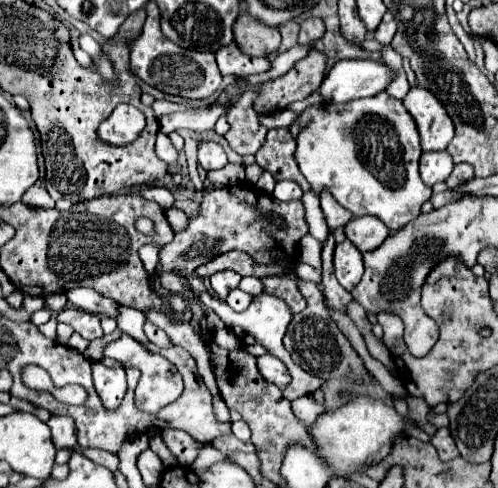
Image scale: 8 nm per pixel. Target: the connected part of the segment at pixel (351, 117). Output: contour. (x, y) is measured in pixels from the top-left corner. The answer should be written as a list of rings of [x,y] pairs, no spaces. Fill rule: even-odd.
[[[387,91],[379,95],[357,99],[345,105],[313,105],[307,107],[291,125],[289,131],[297,143],[295,161],[303,173],[303,177],[311,183],[311,189],[319,195],[321,191],[329,191],[335,201],[345,209],[383,209],[381,213],[371,211],[351,211],[355,217],[375,215],[379,217],[391,231],[401,229],[405,223],[413,221],[421,213],[421,205],[431,197],[431,187],[427,187],[417,171],[417,163],[421,157],[421,145],[417,127],[413,117],[405,111],[403,103]]]

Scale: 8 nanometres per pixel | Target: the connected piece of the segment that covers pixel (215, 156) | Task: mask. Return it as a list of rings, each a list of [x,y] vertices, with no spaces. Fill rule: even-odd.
[[[213,141],[199,143],[197,157],[199,157],[199,165],[207,167],[207,171],[209,169],[221,169],[221,167],[227,165],[227,155],[225,155],[223,147],[213,143]]]

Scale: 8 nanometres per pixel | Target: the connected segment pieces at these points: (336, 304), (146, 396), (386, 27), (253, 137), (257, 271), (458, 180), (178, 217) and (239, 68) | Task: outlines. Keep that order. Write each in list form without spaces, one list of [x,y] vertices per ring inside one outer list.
[[[327,241],[325,247],[323,247],[323,281],[321,281],[321,289],[327,297],[327,303],[333,311],[339,311],[339,313],[347,313],[347,305],[351,303],[351,293],[345,291],[339,281],[335,279],[335,273],[333,273],[333,247],[335,247],[335,241]]]
[[[121,331],[121,337],[115,343],[109,343],[105,347],[105,357],[113,357],[123,367],[137,367],[141,371],[141,379],[139,379],[139,385],[135,389],[135,407],[139,411],[157,413],[165,405],[173,403],[181,395],[181,391],[183,391],[183,379],[181,379],[179,371],[175,369],[175,365],[169,363],[163,355],[151,353],[143,343],[135,341],[131,335],[127,335],[123,331]]]
[[[389,11],[383,15],[383,19],[381,19],[381,23],[379,23],[379,27],[375,29],[375,33],[373,33],[373,37],[381,43],[381,45],[389,45],[391,43],[391,39],[393,39],[393,35],[395,35],[395,19],[393,19],[393,15],[389,15]]]
[[[255,89],[247,91],[239,99],[239,103],[227,113],[227,121],[231,123],[231,129],[225,135],[225,139],[229,147],[243,159],[255,155],[259,147],[263,147],[267,135],[267,127],[263,127],[257,121],[257,113],[251,109],[255,95],[257,95]]]
[[[229,251],[219,255],[217,259],[211,259],[207,265],[197,267],[197,275],[199,277],[211,277],[217,271],[225,271],[225,269],[233,269],[239,275],[253,275],[253,277],[267,277],[267,275],[285,275],[285,273],[295,273],[295,269],[285,271],[285,267],[261,267],[259,263],[253,261],[251,255],[243,253],[243,251]]]
[[[459,163],[459,165],[455,165],[453,173],[447,177],[445,183],[447,183],[447,187],[457,187],[457,185],[461,185],[461,183],[473,179],[473,177],[475,177],[473,167],[469,163]]]
[[[173,206],[171,209],[167,209],[167,211],[165,211],[165,215],[171,228],[173,229],[174,227],[174,231],[183,227],[184,228],[182,230],[187,228],[186,225],[188,224],[189,217],[182,210]]]
[[[231,43],[229,47],[221,47],[217,51],[217,63],[223,75],[235,75],[235,77],[257,75],[271,69],[267,57],[247,57],[237,49],[235,43]]]

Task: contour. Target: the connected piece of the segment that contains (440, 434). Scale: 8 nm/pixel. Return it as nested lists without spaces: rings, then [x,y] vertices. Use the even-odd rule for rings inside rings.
[[[447,427],[437,429],[437,433],[431,437],[431,443],[435,445],[435,449],[437,449],[437,453],[439,453],[439,457],[443,461],[451,461],[451,459],[459,457],[459,451],[457,451],[455,441],[453,441],[453,437],[451,437]]]

